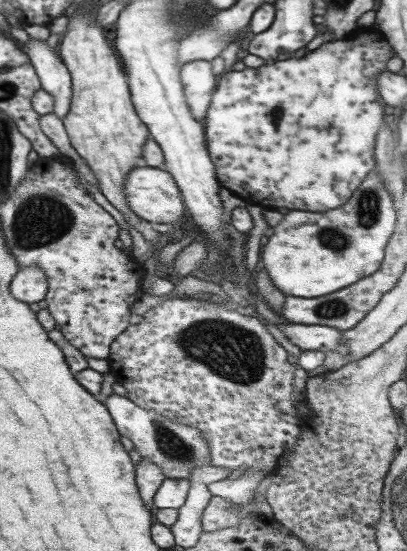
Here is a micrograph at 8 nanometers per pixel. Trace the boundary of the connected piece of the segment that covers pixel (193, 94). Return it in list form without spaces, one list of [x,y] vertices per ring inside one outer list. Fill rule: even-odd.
[[[193,60],[181,67],[181,81],[189,107],[198,119],[204,119],[210,98],[216,90],[213,64],[207,60]]]

